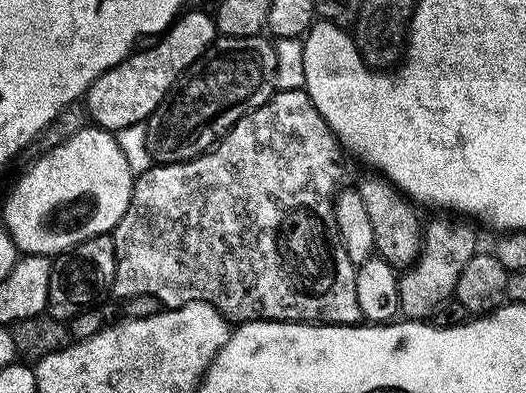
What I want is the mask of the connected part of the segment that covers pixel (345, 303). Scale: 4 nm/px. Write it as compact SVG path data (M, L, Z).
M305 88L300 89L278 89L266 100L260 107L256 107L248 115L244 115L244 119L240 119L233 127L223 135L221 141L208 150L207 153L202 153L198 157L193 157L190 161L177 161L171 165L160 165L154 163L150 169L134 178L134 190L130 196L128 207L124 211L124 215L120 219L120 223L112 231L114 239L114 250L116 251L116 275L114 276L114 287L112 290L113 296L118 296L118 299L128 297L139 297L140 295L153 295L158 301L159 306L167 309L179 309L181 305L188 304L189 301L203 301L212 307L216 307L219 313L231 323L245 323L247 321L293 321L295 323L317 323L320 325L356 325L363 320L362 312L360 311L360 303L356 299L356 279L354 274L356 267L348 259L348 255L344 251L342 242L338 240L338 228L336 227L336 219L334 218L334 195L340 188L338 180L342 177L342 157L344 158L344 150L338 143L337 137L330 129L330 124L322 118L322 113L316 111L316 107L312 103L312 99L305 91Z

